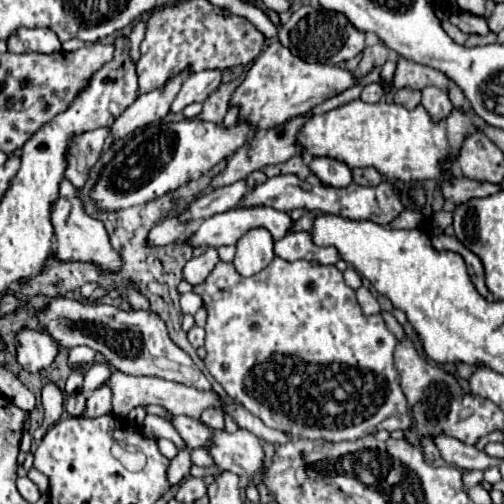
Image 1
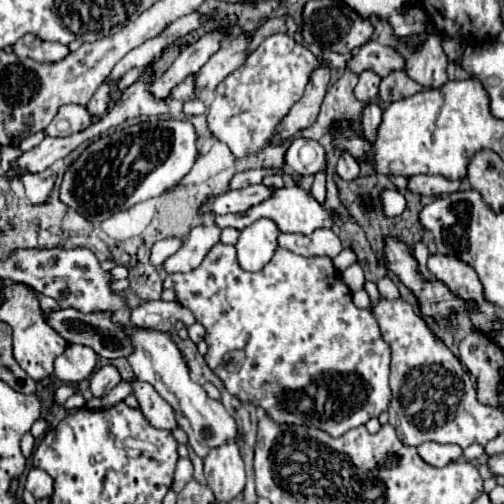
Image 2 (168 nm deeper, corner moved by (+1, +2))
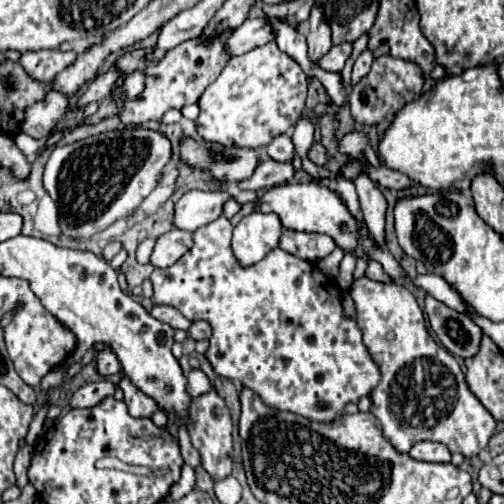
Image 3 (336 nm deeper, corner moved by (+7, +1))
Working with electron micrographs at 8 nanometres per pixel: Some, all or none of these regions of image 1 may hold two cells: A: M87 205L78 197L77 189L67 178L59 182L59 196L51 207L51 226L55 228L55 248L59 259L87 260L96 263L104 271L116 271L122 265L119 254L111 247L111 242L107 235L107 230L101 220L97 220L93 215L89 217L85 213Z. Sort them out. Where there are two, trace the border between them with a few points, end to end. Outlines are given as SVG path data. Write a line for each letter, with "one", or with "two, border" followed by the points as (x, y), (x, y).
A: one

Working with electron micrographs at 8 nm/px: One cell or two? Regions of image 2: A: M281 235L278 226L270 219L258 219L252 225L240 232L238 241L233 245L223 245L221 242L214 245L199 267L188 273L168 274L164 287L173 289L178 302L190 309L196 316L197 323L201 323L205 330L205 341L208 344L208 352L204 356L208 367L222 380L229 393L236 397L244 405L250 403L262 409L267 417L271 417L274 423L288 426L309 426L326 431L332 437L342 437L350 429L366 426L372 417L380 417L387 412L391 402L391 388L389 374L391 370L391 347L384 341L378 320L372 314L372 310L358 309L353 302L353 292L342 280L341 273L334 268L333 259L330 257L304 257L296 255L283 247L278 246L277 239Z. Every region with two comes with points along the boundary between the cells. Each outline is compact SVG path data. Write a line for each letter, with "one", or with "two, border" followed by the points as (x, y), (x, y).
A: two, border (235, 246), (236, 259), (239, 266), (249, 271), (258, 270), (263, 266), (278, 246)

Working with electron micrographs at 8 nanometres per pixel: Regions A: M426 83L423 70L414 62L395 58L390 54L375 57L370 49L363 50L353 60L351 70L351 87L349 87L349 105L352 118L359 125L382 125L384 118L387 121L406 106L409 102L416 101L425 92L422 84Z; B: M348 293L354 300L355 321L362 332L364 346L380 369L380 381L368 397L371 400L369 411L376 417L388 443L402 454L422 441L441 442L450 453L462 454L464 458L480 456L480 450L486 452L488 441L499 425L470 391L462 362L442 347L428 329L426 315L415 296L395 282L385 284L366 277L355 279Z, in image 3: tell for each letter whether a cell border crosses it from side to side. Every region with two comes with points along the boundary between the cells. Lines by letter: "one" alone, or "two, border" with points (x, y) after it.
A: two, border (375, 57), (369, 72), (351, 85)
B: one

